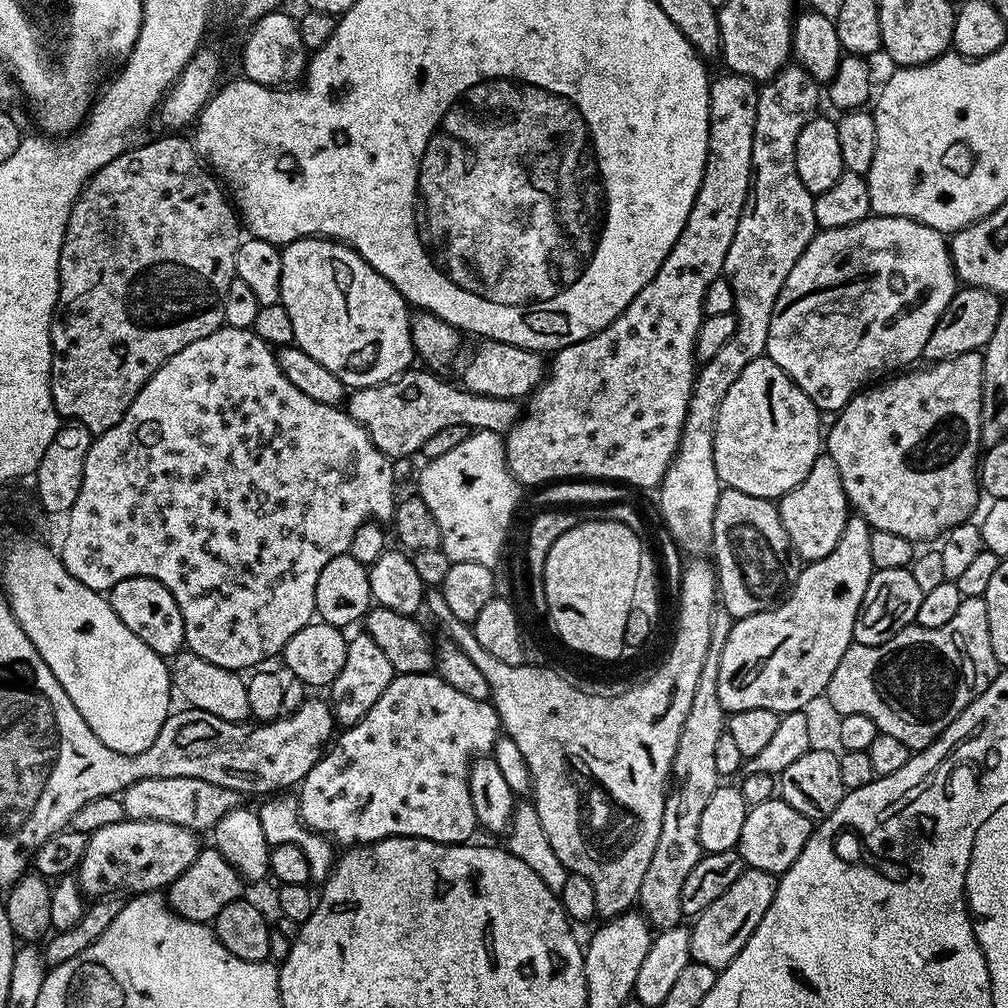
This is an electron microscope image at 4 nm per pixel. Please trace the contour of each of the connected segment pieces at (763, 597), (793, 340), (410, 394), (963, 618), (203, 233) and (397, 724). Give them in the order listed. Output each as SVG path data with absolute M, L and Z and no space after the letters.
M742 490L721 491L714 510L710 552L716 555L719 603L733 618L753 616L773 607L800 577L779 507L773 501L754 498L754 494L742 494Z
M873 214L867 216L862 222L854 222L854 226L817 231L816 237L806 246L806 250L802 250L802 258L798 258L798 262L794 262L794 270L790 270L790 274L786 274L786 282L778 294L778 302L774 302L774 314L770 318L766 355L816 403L821 413L835 414L847 406L849 400L865 386L871 385L889 374L899 373L901 370L915 365L917 363L915 360L919 361L923 357L926 342L930 339L930 334L934 334L934 326L938 326L938 318L942 318L946 306L950 306L957 290L956 270L952 267L952 253L945 233L934 230L922 222L901 216Z
M409 370L381 384L355 389L346 400L347 412L368 431L374 446L389 458L412 456L415 452L417 455L426 438L438 434L438 430L446 430L446 426L465 424L477 432L490 430L506 434L522 415L517 401L474 394L463 386L439 380L435 371L416 371Z
M970 596L962 602L962 606L958 606L958 614L954 614L954 618L950 618L950 622L946 622L946 626L923 628L922 625L913 622L907 628L903 628L898 634L894 634L894 638L890 638L878 646L852 643L846 650L846 654L842 654L842 662L838 662L838 666L830 678L826 689L826 700L832 703L832 708L836 711L836 714L840 716L845 716L846 714L866 714L866 718L871 718L874 722L877 732L890 734L893 738L899 738L900 741L906 742L908 748L919 750L921 748L929 748L947 733L948 727L954 722L954 718L958 718L962 714L962 710L966 710L966 706L970 706L972 700L977 700L988 689L990 682L994 682L994 678L1001 667L1002 665L994 658L994 649L990 646L990 618L986 618L984 597Z
M160 134L157 140L141 142L135 148L130 148L126 152L121 152L109 159L106 166L102 166L102 170L98 170L88 179L84 189L80 192L80 197L74 202L74 206L70 210L70 218L68 219L68 229L64 235L62 242L62 250L60 251L60 293L56 299L56 311L52 314L52 329L50 330L50 338L52 339L52 404L56 407L56 413L65 421L84 424L86 430L90 430L94 434L99 434L110 430L118 421L126 414L126 410L130 406L130 402L134 402L134 398L142 390L142 386L146 386L148 379L163 366L167 360L174 358L174 354L178 354L178 350L186 350L186 346L190 346L190 342L198 342L198 338L206 338L206 334L214 334L214 330L225 327L224 322L224 299L226 298L226 290L230 290L230 282L236 279L236 259L238 258L238 250L240 249L240 241L242 239L242 220L238 215L237 209L234 207L233 201L226 195L225 189L222 187L221 181L202 163L201 157L198 155L195 143L191 139L183 140L180 134Z
M426 672L406 674L405 676L396 674L393 675L390 686L386 686L382 698L378 698L378 702L374 702L374 706L370 706L370 710L366 710L364 717L358 723L345 727L341 732L344 733L341 736L339 733L335 737L331 747L325 751L320 761L310 770L310 774L306 774L298 785L300 816L306 827L320 833L322 836L331 838L337 845L344 844L343 846L373 844L391 836L417 836L418 838L433 840L439 844L463 844L475 837L472 835L478 832L478 825L474 814L474 802L470 802L468 771L476 757L486 756L491 753L492 745L502 735L500 716L492 703L488 700L479 700L461 694L459 690L454 690L454 686L447 684L438 674Z

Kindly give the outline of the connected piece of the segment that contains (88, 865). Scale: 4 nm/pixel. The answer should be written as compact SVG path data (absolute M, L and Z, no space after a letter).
M129 820L102 826L88 836L88 845L74 879L88 898L113 894L156 894L167 889L194 862L202 847L201 837L172 822Z

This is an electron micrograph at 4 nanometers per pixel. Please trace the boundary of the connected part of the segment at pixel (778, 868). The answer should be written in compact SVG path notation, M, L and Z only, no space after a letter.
M773 798L749 808L746 822L742 822L742 838L738 851L747 867L783 874L790 866L794 866L798 854L802 854L813 831L813 821L809 820L806 814L798 814L794 806L790 806L782 799Z

